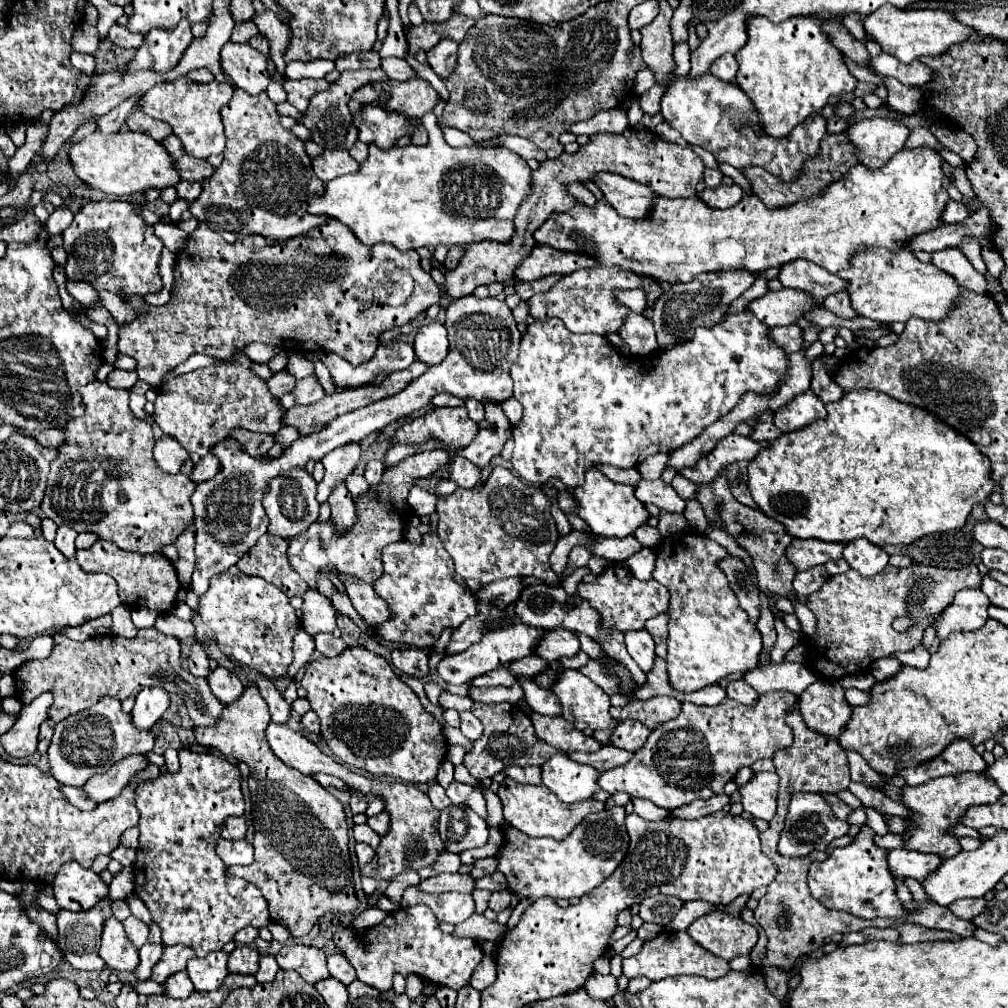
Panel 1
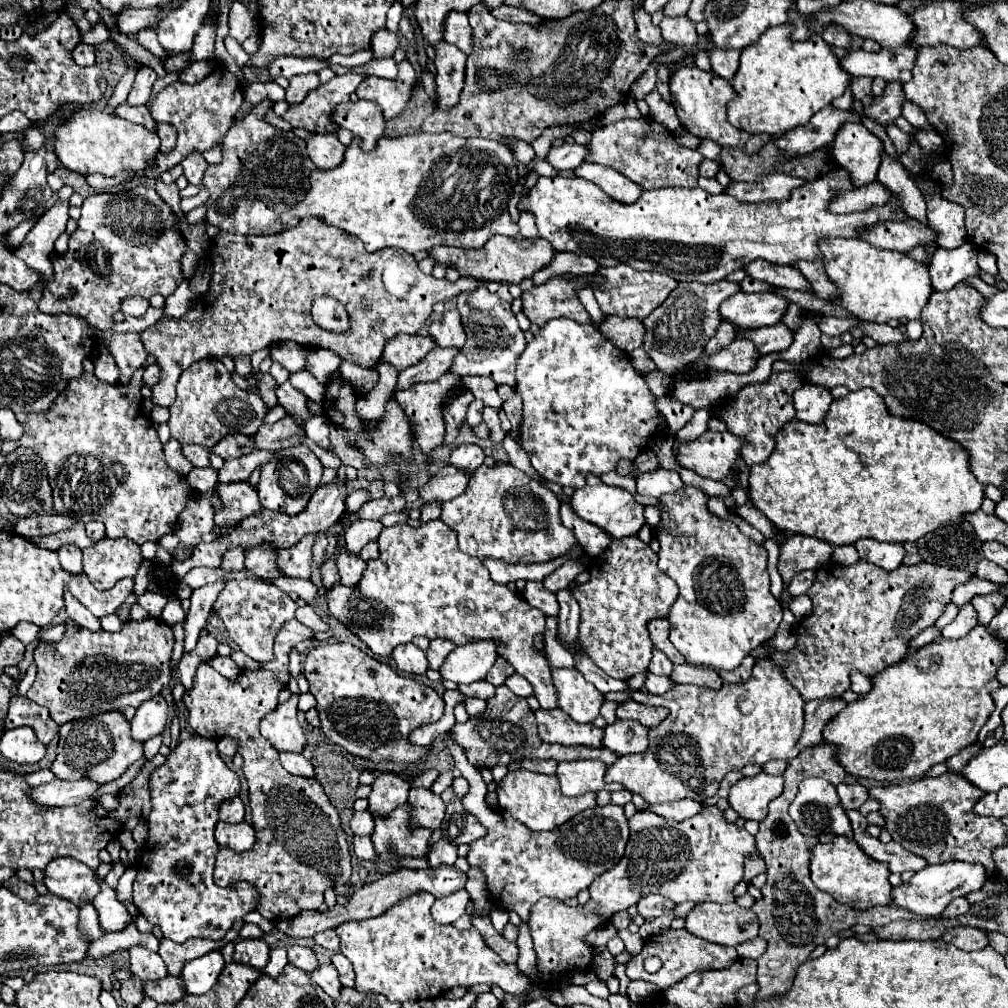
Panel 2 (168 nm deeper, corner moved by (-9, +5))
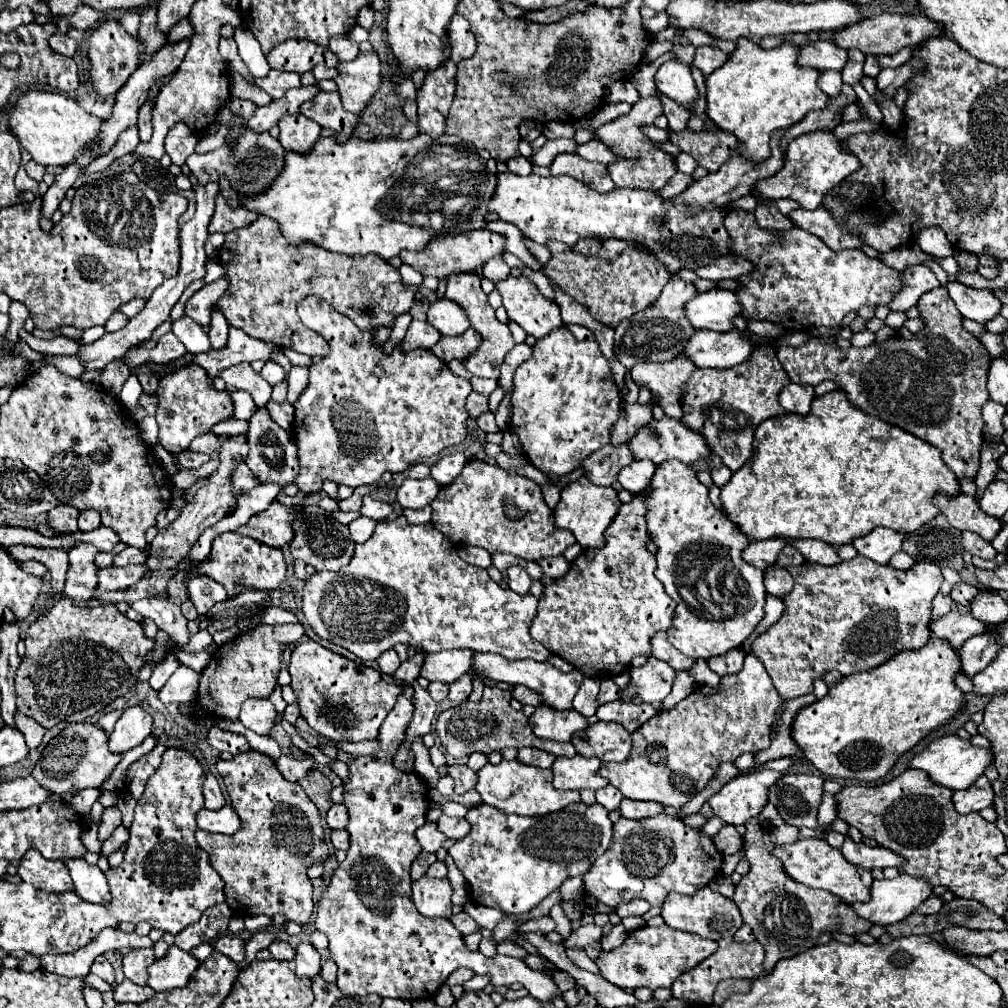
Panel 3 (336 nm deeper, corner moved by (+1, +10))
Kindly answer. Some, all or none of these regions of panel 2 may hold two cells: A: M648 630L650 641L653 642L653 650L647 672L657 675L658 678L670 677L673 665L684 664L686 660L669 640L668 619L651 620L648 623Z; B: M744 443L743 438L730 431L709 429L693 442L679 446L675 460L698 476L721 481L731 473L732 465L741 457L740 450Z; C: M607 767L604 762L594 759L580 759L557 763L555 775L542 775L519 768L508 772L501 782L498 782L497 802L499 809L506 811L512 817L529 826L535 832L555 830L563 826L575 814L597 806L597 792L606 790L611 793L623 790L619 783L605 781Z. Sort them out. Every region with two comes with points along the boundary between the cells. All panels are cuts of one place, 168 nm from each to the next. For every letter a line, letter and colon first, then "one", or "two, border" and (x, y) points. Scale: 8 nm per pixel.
A: two, border (653, 647), (657, 647), (673, 664)
B: one
C: two, border (555, 774), (560, 789), (568, 796), (581, 795), (589, 791), (596, 793)

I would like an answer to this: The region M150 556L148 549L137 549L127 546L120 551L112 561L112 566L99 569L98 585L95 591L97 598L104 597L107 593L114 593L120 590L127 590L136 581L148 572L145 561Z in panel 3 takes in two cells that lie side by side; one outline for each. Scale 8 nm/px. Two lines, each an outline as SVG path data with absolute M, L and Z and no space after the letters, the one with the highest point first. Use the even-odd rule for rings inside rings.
M127 546L120 551L112 561L113 567L125 567L130 564L143 564L150 556L148 549L137 549L136 547Z
M130 564L125 567L105 567L99 569L98 585L95 591L97 598L104 597L107 593L114 593L120 590L127 590L136 581L140 581L142 576L148 572L144 564Z

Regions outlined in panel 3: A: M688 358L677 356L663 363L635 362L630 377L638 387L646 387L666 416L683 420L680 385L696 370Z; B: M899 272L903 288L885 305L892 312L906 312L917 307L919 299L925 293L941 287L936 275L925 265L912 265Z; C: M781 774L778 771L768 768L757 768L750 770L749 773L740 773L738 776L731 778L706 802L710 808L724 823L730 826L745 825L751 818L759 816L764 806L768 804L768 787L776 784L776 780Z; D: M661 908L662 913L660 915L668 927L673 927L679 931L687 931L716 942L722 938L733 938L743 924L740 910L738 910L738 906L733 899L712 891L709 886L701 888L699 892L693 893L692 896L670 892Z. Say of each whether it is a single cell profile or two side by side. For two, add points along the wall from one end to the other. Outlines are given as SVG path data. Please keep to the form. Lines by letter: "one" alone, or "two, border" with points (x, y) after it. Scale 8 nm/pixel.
A: one
B: one
C: one
D: one

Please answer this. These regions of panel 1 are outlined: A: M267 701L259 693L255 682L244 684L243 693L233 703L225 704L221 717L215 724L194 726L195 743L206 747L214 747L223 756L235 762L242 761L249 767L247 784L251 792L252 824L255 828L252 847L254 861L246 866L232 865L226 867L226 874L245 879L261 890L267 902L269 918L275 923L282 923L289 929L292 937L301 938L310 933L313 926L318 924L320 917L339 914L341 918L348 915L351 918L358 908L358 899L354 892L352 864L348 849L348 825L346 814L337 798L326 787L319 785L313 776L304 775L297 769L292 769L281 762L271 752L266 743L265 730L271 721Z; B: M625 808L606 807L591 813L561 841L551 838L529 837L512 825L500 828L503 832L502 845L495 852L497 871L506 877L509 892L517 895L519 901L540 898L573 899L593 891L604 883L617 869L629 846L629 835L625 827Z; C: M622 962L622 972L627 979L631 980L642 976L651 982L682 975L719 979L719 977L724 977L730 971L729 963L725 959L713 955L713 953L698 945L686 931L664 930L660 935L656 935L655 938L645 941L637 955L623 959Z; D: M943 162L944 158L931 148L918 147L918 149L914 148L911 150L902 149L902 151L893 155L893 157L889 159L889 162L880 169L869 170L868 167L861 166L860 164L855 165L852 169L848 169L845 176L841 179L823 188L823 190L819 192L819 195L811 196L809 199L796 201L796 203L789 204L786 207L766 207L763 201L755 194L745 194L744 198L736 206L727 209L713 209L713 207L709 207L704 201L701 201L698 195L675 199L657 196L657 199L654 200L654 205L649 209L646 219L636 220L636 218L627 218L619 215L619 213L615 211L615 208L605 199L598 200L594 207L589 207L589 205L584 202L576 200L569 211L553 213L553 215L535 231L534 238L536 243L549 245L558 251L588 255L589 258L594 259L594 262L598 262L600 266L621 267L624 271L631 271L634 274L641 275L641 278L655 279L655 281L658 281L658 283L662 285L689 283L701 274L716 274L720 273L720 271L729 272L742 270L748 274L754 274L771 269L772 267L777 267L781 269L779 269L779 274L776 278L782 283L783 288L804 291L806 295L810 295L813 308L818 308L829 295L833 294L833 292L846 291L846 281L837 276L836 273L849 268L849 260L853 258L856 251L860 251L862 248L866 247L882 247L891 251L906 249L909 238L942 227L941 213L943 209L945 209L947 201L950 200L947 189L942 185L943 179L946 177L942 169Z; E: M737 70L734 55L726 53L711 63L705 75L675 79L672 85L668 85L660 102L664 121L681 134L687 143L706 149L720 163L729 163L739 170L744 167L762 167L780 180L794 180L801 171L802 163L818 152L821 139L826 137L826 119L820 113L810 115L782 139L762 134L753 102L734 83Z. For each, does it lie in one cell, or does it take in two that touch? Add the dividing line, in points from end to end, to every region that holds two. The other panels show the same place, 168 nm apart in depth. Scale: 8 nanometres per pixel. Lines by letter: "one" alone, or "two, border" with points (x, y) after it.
A: one
B: one
C: one
D: two, border (780, 267), (796, 258), (803, 258), (835, 274)
E: two, border (707, 72), (722, 80), (733, 82)

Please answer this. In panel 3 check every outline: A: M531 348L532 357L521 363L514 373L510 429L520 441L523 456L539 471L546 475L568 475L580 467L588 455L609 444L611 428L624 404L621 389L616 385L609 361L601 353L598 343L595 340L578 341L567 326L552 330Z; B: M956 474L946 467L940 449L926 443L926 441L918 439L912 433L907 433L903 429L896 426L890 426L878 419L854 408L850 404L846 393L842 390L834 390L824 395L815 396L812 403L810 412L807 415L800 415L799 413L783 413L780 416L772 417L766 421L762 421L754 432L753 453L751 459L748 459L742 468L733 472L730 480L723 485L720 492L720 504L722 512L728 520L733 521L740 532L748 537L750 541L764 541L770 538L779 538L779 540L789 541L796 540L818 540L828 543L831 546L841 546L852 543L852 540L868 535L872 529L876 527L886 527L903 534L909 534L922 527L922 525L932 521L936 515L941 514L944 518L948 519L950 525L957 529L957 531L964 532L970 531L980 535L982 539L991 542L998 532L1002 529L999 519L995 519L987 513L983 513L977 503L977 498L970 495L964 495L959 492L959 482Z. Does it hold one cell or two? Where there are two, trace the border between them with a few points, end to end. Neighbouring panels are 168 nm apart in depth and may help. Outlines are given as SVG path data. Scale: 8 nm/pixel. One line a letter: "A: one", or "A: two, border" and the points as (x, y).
A: one
B: two, border (959, 492), (948, 494), (938, 491), (932, 496), (931, 503), (939, 513)

